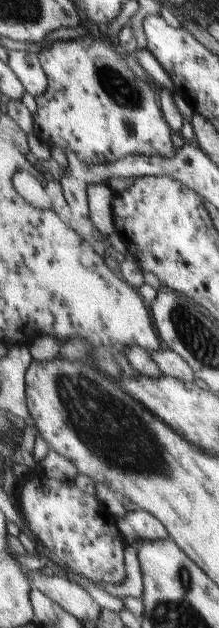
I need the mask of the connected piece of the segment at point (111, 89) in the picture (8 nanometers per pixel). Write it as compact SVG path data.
M81 35L75 39L62 39L57 41L39 52L38 55L49 83L47 92L45 92L45 94L36 96L38 109L37 112L34 113L34 134L36 138L41 140L41 142L47 144L48 146L59 147L63 152L70 150L71 152L74 152L82 161L97 164L114 163L115 161L129 155L175 157L179 152L179 148L175 147L173 140L171 140L171 133L173 130L169 126L160 105L160 89L149 77L143 80L143 78L139 78L139 76L137 76L137 74L135 74L135 72L129 68L127 60L125 60L122 51L115 44L115 42L111 42L109 39L107 39L107 37L99 39L95 38L93 35Z

